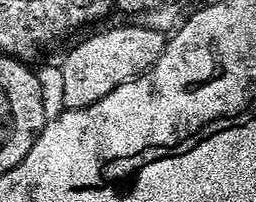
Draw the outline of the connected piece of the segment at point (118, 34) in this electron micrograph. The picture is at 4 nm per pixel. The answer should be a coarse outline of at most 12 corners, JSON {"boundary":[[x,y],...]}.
{"boundary":[[144,25],[85,39],[60,64],[71,111],[87,109],[165,52]]}

